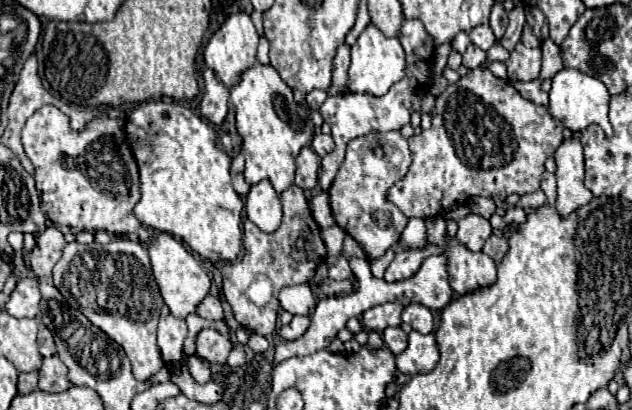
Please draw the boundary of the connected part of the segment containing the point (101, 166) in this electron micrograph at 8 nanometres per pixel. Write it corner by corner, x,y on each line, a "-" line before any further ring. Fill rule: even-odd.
44,105
26,121
22,145
36,167
34,179
42,211
54,225
68,225
76,231
102,229
112,235
136,233
142,243
148,241
148,231
132,211
140,199
138,167
130,153
120,109
102,109
84,131
72,131
60,109

